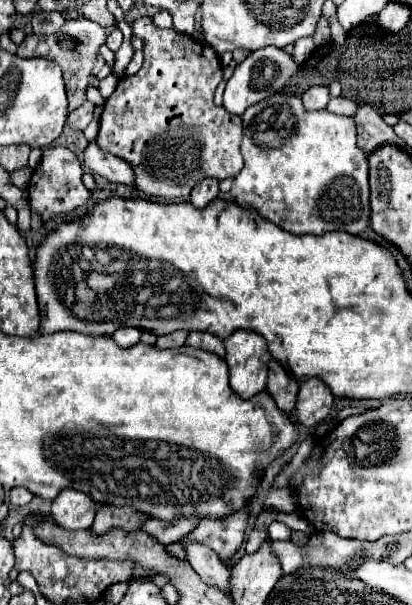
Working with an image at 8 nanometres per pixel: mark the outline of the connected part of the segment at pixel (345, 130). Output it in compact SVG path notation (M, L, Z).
M273 95L251 105L243 115L243 169L233 181L231 195L241 205L251 205L259 215L297 235L323 235L329 231L347 231L361 235L371 221L369 205L369 165L367 155L355 145L355 125L349 117L321 111L305 111L299 97Z

